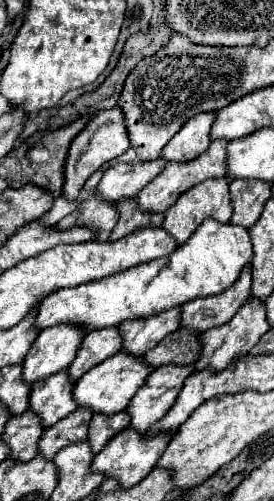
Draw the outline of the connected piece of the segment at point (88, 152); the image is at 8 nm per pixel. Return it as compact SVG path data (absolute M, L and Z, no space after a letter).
M118 106L114 110L108 112L98 112L88 124L86 128L78 134L78 138L72 140L70 150L68 150L68 158L66 158L66 166L64 166L64 186L62 192L64 196L72 202L78 198L84 182L106 162L118 158L120 154L124 154L130 148L130 140L126 138L126 128L124 128L124 118L122 112L118 110Z

